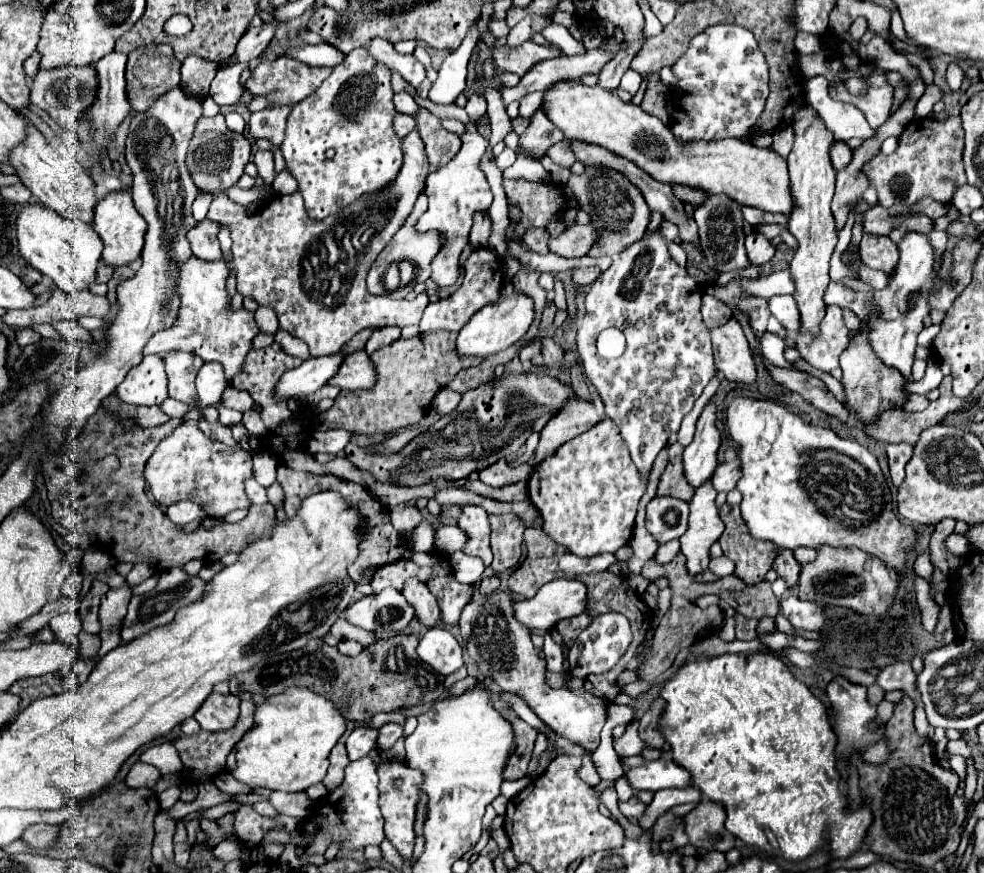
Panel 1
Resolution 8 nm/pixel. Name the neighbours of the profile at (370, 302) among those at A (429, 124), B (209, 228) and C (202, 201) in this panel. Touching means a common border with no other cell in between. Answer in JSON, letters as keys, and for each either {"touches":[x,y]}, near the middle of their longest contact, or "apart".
{"A":{"touches":[424,144]},"B":{"touches":[213,221]},"C":{"touches":[209,206]}}

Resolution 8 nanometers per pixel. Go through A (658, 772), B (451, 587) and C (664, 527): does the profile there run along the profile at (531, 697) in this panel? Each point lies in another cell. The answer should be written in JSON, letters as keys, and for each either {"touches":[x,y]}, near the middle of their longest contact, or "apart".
{"A":"apart","B":{"touches":[462,610]},"C":"apart"}

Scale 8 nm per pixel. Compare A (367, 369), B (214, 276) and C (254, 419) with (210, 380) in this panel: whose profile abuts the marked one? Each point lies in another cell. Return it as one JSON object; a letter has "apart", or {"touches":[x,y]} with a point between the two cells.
{"A":"apart","B":{"touches":[222,369]},"C":"apart"}

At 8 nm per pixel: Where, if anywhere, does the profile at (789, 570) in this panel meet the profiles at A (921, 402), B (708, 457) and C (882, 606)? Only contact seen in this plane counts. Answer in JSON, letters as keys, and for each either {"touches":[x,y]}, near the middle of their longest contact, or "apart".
{"A":"apart","B":"apart","C":{"touches":[799,576]}}

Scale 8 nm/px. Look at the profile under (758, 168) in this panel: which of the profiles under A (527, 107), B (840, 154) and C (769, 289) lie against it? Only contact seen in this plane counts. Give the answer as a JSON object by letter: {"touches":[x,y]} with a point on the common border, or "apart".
{"A":{"touches":[542,99]},"B":"apart","C":"apart"}

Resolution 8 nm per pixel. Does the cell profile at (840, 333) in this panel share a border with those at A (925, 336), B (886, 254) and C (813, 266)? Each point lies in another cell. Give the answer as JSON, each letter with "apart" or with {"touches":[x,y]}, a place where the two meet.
{"A":"apart","B":"apart","C":{"touches":[819,324]}}

